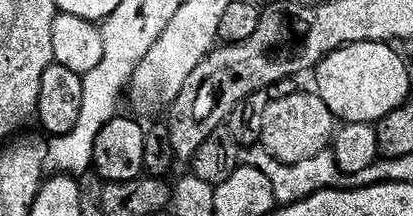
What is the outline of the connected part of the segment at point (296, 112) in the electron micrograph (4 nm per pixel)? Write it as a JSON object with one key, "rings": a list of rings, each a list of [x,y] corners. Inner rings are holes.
{"rings":[[[295,91],[288,97],[271,100],[261,118],[259,144],[274,158],[296,164],[329,150],[336,130],[336,120],[317,92]]]}

